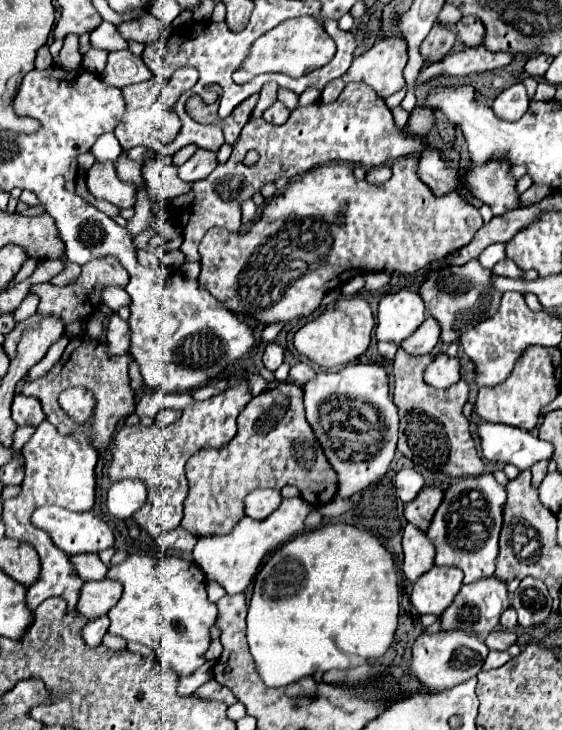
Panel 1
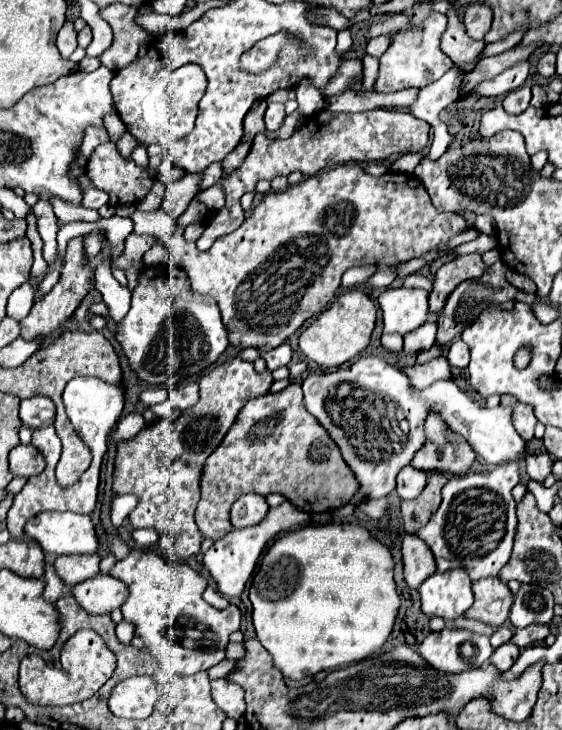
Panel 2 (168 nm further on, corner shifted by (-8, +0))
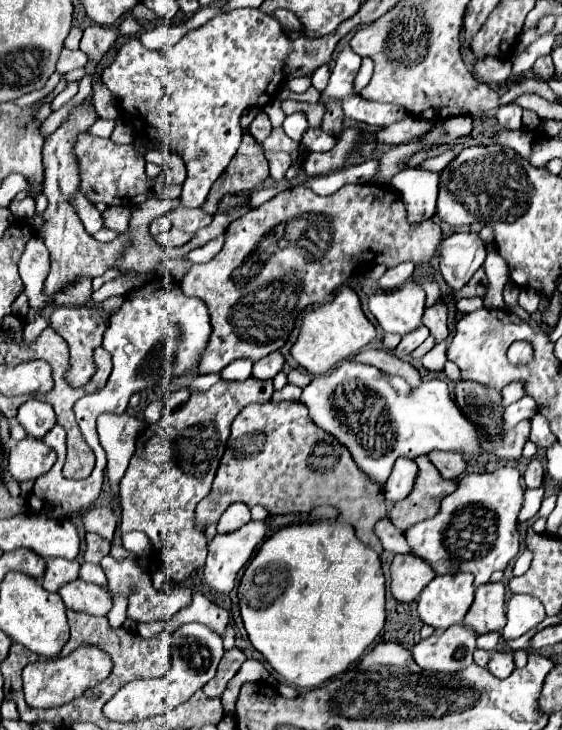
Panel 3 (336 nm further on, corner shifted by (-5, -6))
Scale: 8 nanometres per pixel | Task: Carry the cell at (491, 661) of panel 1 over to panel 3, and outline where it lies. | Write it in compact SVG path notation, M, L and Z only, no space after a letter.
M493 652L491 660L487 664L487 670L495 676L495 678L507 678L513 670L513 654L511 652Z

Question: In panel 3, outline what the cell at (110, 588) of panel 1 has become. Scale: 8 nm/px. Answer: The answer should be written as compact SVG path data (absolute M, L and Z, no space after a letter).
M83 580L67 582L65 586L59 588L59 596L63 598L69 610L77 610L93 616L107 616L107 612L113 606L109 590Z

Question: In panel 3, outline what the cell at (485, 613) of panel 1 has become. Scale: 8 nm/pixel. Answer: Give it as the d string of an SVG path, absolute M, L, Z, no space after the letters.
M483 584L475 592L473 606L465 616L465 624L473 628L477 634L497 632L505 626L505 586L497 584Z

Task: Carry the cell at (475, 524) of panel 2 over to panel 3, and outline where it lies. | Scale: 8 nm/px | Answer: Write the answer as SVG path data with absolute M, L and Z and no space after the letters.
M497 468L485 474L467 474L457 490L447 496L435 518L423 520L409 530L405 538L413 552L429 562L435 574L471 572L475 586L487 584L495 570L505 570L519 552L517 514L523 504L521 476L515 468Z

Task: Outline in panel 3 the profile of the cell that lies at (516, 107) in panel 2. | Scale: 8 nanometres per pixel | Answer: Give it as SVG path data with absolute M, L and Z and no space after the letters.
M519 104L499 106L495 118L497 118L499 126L503 126L507 130L519 130L521 128L521 106Z

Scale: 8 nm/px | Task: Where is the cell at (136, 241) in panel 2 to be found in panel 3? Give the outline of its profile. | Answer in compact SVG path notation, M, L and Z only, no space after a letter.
M171 228L167 234L161 234L161 236L157 236L155 240L157 240L159 246L177 248L177 246L187 244L191 238L193 238L193 234L187 234L187 232L183 232L183 230L179 230L179 228Z

